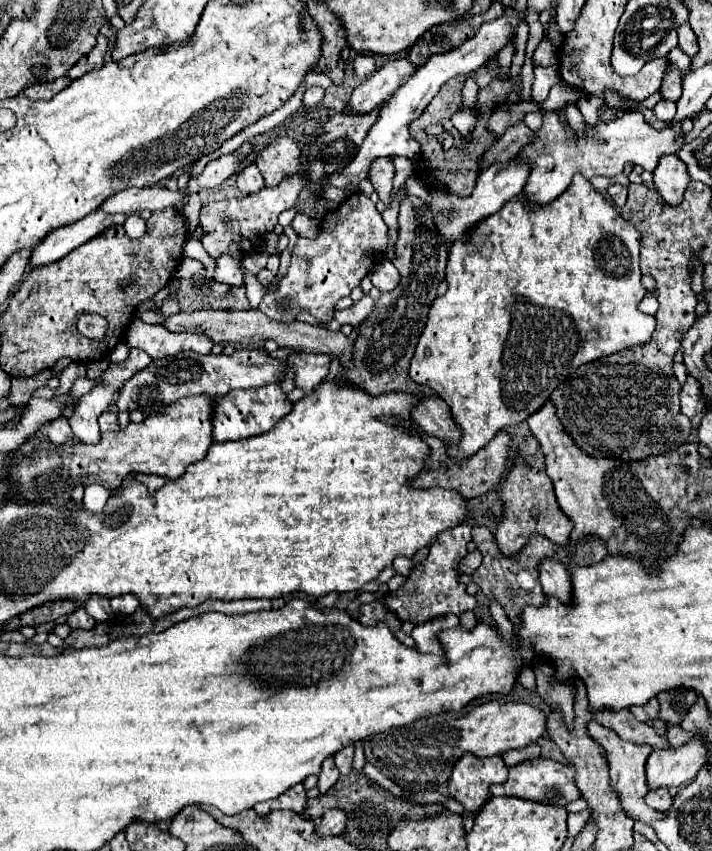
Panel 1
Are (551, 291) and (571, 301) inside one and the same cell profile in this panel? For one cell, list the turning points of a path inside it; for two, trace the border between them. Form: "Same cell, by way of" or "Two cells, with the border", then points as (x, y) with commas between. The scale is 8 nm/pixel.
Same cell, by way of (571, 297)

